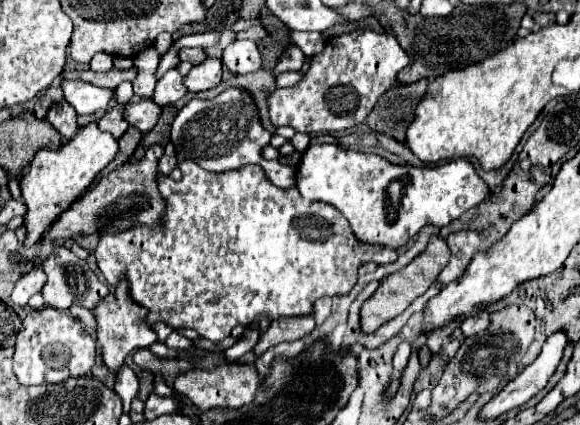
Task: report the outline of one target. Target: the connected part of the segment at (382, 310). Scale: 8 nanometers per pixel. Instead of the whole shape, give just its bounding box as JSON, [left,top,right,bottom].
[361,236,451,332]

